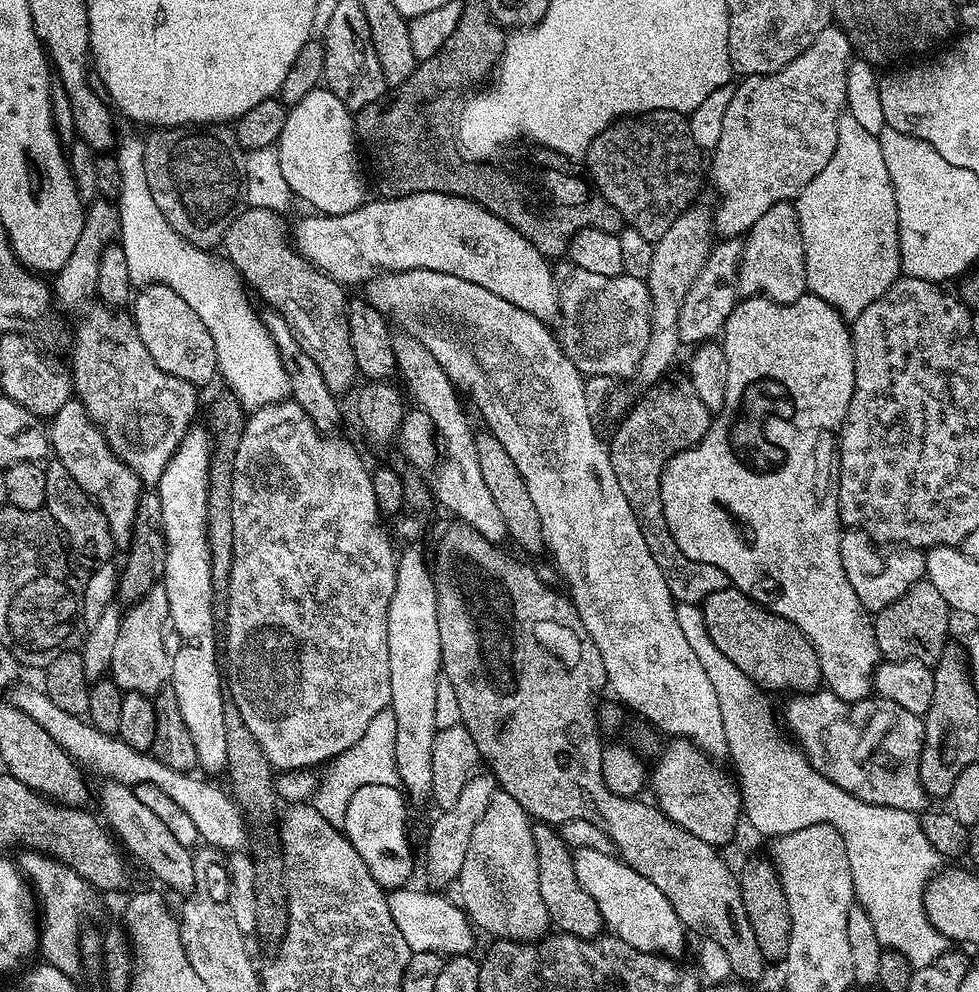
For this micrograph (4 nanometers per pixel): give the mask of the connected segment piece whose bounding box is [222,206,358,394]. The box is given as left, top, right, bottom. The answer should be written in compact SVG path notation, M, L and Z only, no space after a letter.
M249 206L233 216L232 225L225 230L222 241L222 249L224 248L225 254L228 255L225 256L227 263L236 269L241 281L249 289L252 287L268 303L267 307L271 311L279 312L281 318L290 326L298 346L302 346L302 350L314 358L318 370L322 370L322 378L328 389L334 394L348 392L352 387L357 387L358 371L348 329L350 300L348 296L344 297L345 285L331 280L325 272L319 272L295 247L290 246L290 232L287 227L284 229L283 218L285 217L279 211Z

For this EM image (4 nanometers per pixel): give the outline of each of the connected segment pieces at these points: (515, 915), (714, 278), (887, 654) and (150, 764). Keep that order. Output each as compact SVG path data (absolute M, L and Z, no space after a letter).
M502 790L492 793L486 806L486 814L474 826L474 834L470 834L470 847L466 849L466 862L462 862L460 879L460 900L468 919L481 933L489 932L492 938L501 940L539 940L549 935L550 921L546 902L542 902L542 890L538 890L538 854L532 833L534 824L527 812Z
M724 238L713 243L706 266L702 266L690 290L686 290L686 298L678 310L678 334L681 345L699 346L723 333L724 323L728 321L738 303L736 279L742 262L743 249L744 241L740 238Z
M928 579L920 580L902 598L890 602L881 612L875 613L876 641L881 657L889 660L913 660L935 666L949 647L948 616L950 609L946 598L938 594L937 588Z
M17 683L11 689L12 704L18 710L30 714L30 718L34 718L34 722L38 722L38 726L42 726L42 730L46 730L46 734L50 734L50 738L54 738L54 742L58 742L58 746L62 746L73 760L81 765L89 764L101 772L101 777L131 788L140 784L158 786L158 790L174 798L174 802L178 802L182 811L192 819L194 826L198 826L200 840L205 845L221 850L240 850L245 847L240 836L250 836L249 826L244 825L246 816L224 788L222 790L208 780L194 780L189 773L176 771L165 763L158 762L151 753L134 750L132 746L122 742L119 735L107 736L102 730L88 723L84 716L66 714L66 710L54 706L43 687L31 688L24 683Z

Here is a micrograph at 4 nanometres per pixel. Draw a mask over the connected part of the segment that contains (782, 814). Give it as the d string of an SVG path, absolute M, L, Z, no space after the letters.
M677 603L676 617L682 635L690 642L698 663L714 685L714 694L718 694L728 756L740 779L743 819L748 819L749 826L767 838L794 834L815 824L837 828L850 858L855 903L870 914L880 947L902 954L914 970L930 966L949 951L950 942L928 921L924 909L924 889L941 871L942 857L926 842L920 816L916 812L862 802L818 774L799 747L780 737L771 710L760 705L762 692L757 684L714 646L710 630L706 630L703 607Z

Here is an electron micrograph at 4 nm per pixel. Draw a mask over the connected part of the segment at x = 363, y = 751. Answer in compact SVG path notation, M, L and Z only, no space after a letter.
M390 708L379 711L374 716L358 742L328 762L319 777L313 793L312 803L318 814L336 827L343 827L346 807L354 796L355 790L368 785L398 786L400 776L397 773L397 762L394 758L394 741L397 738L397 719Z

